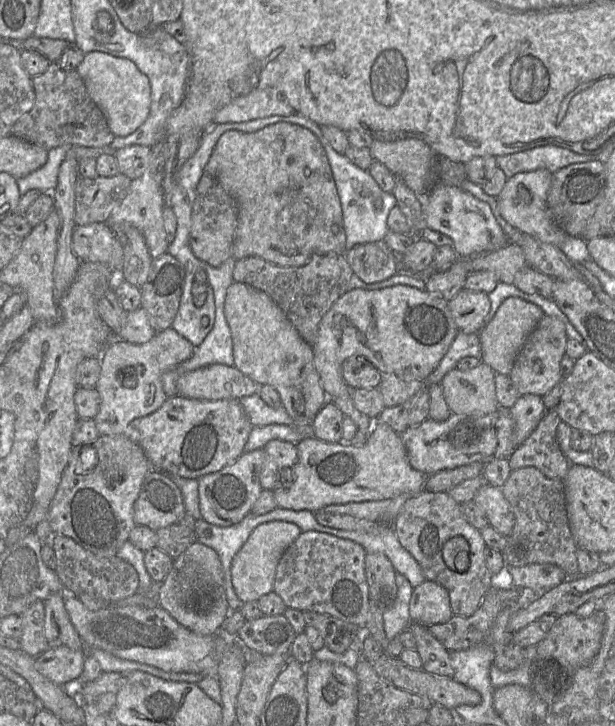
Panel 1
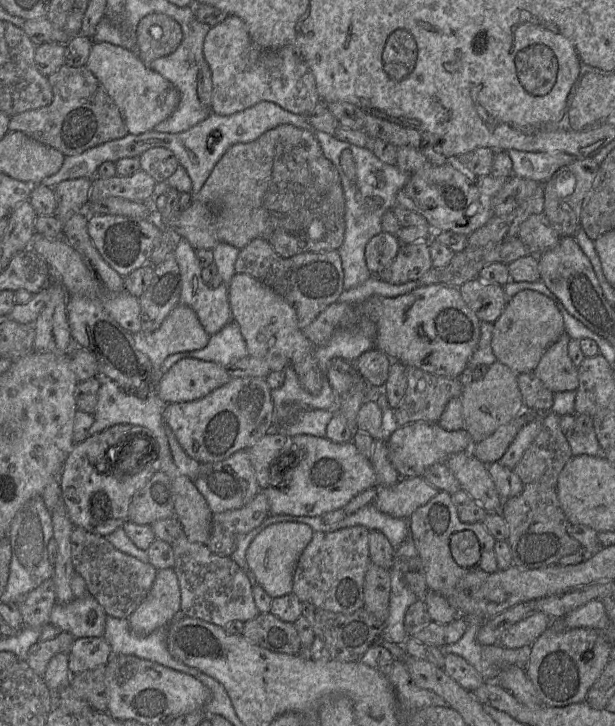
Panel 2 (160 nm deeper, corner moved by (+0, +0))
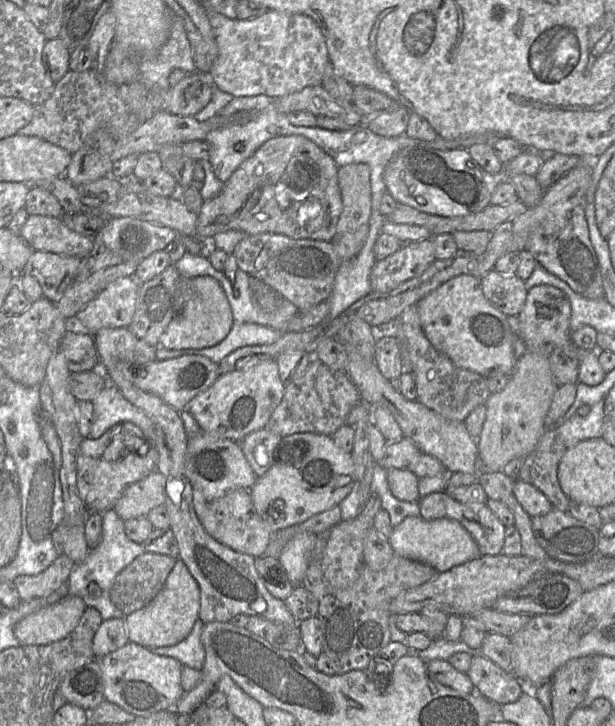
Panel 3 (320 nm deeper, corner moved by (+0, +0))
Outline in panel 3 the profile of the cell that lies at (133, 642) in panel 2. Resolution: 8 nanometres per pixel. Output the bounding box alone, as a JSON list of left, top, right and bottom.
[150,620,205,671]

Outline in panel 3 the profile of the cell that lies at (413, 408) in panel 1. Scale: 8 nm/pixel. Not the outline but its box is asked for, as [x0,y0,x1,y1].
[400,305,491,421]

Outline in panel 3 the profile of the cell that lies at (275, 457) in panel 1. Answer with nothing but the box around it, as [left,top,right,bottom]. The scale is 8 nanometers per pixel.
[240,428,283,477]

